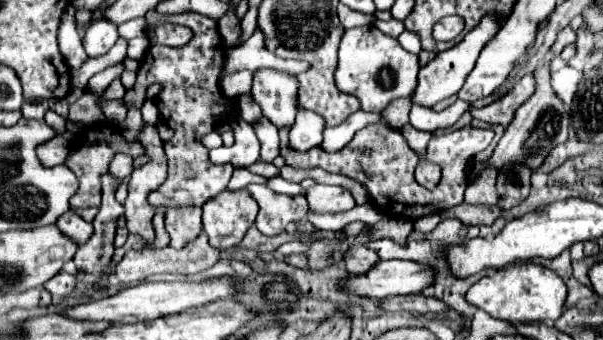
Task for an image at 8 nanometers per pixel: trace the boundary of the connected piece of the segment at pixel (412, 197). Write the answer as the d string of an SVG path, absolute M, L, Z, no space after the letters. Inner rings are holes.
M380 120L376 124L368 124L366 128L358 130L350 144L346 144L338 152L326 152L324 148L316 146L306 152L298 152L290 148L288 144L288 128L280 128L280 156L286 160L292 168L322 168L332 174L344 174L358 182L370 196L370 200L376 206L382 206L380 210L404 216L410 220L418 220L424 216L430 216L434 212L450 210L452 206L458 206L464 202L464 190L468 188L468 174L472 168L472 158L484 150L494 138L492 130L480 130L472 126L464 126L460 130L434 136L426 148L426 160L432 164L438 164L442 168L440 184L434 190L426 190L420 184L416 184L414 170L420 162L420 154L416 154L398 128L390 126L386 120ZM452 140L452 142L450 142ZM390 206L390 208L386 208Z

